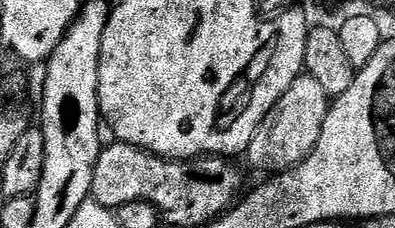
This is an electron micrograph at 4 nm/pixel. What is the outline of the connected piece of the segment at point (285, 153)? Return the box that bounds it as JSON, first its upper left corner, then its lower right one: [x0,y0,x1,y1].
[246,74,330,174]

